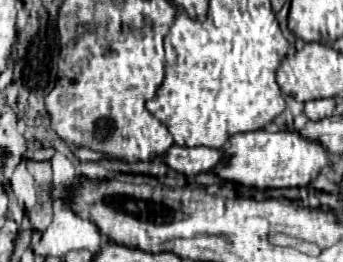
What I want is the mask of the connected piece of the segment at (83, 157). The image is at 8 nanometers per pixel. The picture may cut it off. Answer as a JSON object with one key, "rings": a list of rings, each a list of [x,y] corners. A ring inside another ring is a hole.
{"rings":[[[84,147],[74,148],[73,153],[80,161],[102,161],[102,159],[108,159],[106,155]]]}

